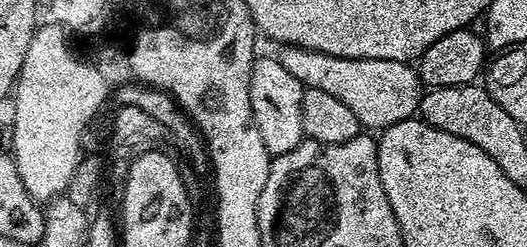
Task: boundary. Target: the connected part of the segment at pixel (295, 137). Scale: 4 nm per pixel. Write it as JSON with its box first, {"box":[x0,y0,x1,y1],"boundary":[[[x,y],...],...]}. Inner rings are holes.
{"box":[249,57,306,156],"boundary":[[[254,57],[249,91],[255,128],[259,128],[259,136],[263,136],[263,144],[270,156],[291,152],[300,142],[306,141],[303,128],[303,96],[306,87],[295,80],[287,68],[283,68],[280,57]]]}

